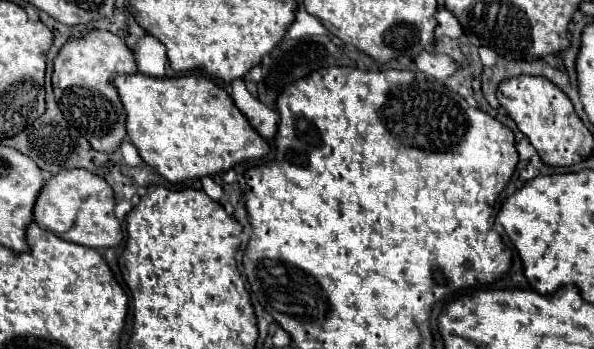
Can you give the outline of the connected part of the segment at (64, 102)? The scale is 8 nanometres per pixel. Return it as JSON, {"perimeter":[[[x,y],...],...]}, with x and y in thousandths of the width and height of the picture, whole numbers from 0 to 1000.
{"perimeter":[[[165,83],[141,95],[135,112],[114,117],[91,175],[88,249],[101,318],[108,341],[128,364],[155,421],[162,421],[162,433],[189,438],[215,393],[209,364],[209,301],[192,249],[192,221],[222,209],[232,209],[222,140],[192,95]]]}

